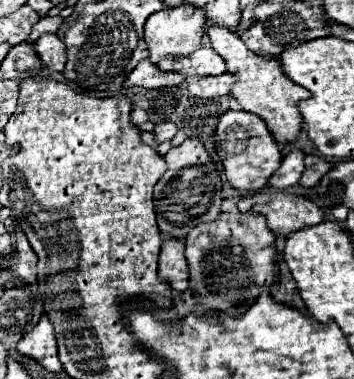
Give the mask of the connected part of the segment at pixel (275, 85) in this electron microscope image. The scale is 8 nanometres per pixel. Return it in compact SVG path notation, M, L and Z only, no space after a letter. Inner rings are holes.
M208 26L206 34L210 40L210 46L216 48L216 52L224 58L228 72L236 76L236 82L234 82L230 94L238 100L242 110L254 112L256 116L260 116L266 122L270 134L274 136L274 140L278 144L296 142L298 134L302 130L302 122L304 122L302 114L298 110L298 102L310 98L308 90L290 82L288 78L284 78L278 58L260 58L258 54L246 50L246 44L240 40L240 36L230 32L228 28Z

